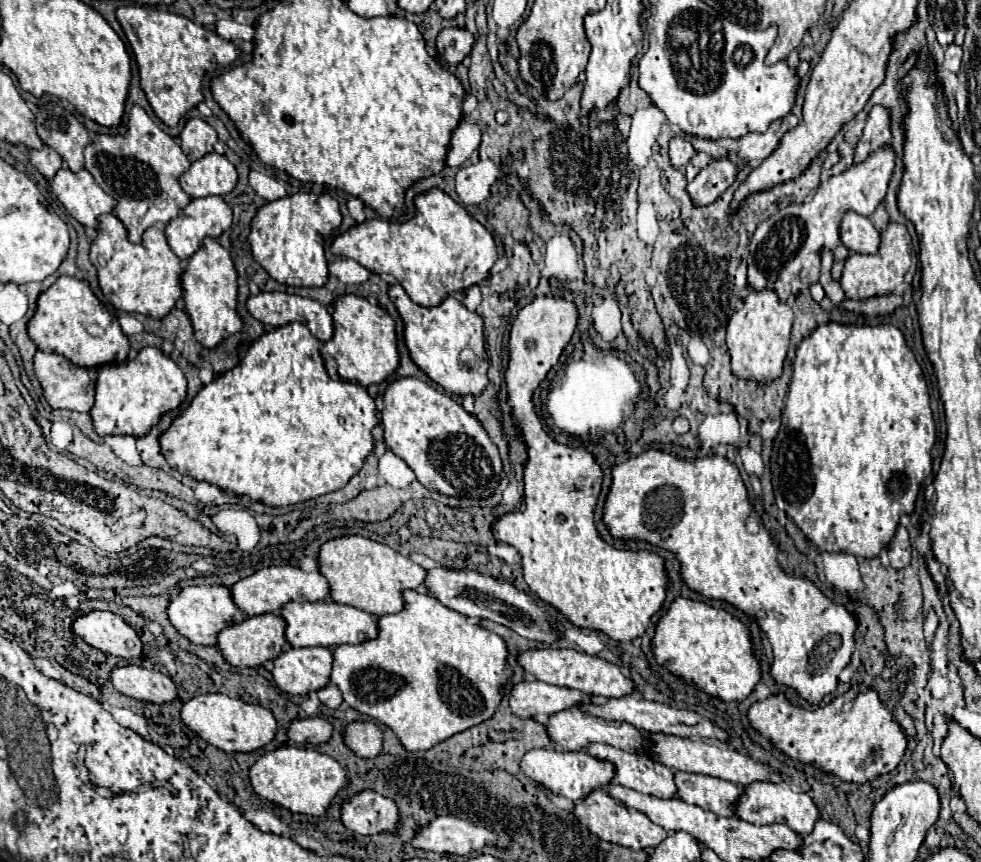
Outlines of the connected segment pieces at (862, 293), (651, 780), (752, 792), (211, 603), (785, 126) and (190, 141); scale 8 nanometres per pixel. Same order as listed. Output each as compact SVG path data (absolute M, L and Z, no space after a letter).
M890 222L882 234L880 234L880 248L876 254L850 254L840 278L840 286L844 288L846 296L852 300L858 298L870 298L870 296L878 296L878 294L904 294L914 278L916 266L918 266L918 258L914 254L914 250L904 250L904 246L910 246L910 232L904 224L894 224Z
M590 744L586 752L600 760L610 760L616 766L614 780L620 786L662 800L670 800L678 796L678 788L674 784L674 772L668 766L648 756L630 754L608 744Z
M780 780L780 782L762 782L762 784L750 784L744 790L742 800L734 806L734 812L738 818L756 824L756 826L766 826L766 824L786 824L790 830L798 832L800 836L806 836L814 830L816 820L820 820L820 812L812 798L804 792L792 792L790 786Z
M188 586L184 588L170 602L168 616L170 616L172 626L182 636L186 636L192 644L202 644L202 646L214 646L220 630L244 620L244 612L234 604L232 592L226 586Z
M794 114L784 116L782 120L776 120L774 124L770 124L770 128L762 134L746 134L742 136L740 142L740 158L748 160L750 164L758 164L762 160L766 160L780 144L782 136L798 126L798 118Z
M192 118L186 122L182 134L180 134L180 140L182 140L182 150L186 152L188 160L200 160L202 156L214 152L214 144L218 142L218 134L216 130L200 120L200 118Z

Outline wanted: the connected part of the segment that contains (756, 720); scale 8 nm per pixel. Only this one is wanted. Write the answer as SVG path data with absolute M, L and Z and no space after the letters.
M852 686L830 704L814 710L792 704L784 692L780 692L756 702L748 710L748 716L752 726L770 738L780 752L800 762L812 762L846 782L864 784L880 774L888 774L900 764L908 746L904 728L896 722L892 710L886 708L874 688L860 690Z

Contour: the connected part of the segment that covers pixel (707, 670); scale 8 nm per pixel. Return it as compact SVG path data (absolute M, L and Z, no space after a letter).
M678 596L672 602L672 606L668 608L668 612L660 618L652 646L654 646L654 656L656 656L658 664L664 664L672 674L682 676L688 682L694 682L698 688L706 690L712 696L718 696L724 702L744 700L746 696L752 694L756 684L762 680L760 660L754 656L748 626L740 618L732 616L730 612L726 612L722 608L714 608L700 600L690 600L690 598Z

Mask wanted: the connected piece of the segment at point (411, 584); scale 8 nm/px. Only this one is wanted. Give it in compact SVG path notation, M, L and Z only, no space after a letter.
M362 536L336 538L320 548L320 572L330 580L330 596L338 604L350 604L374 616L396 614L404 608L404 590L418 590L424 586L426 570L410 558Z

